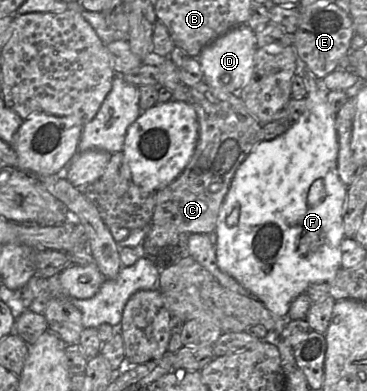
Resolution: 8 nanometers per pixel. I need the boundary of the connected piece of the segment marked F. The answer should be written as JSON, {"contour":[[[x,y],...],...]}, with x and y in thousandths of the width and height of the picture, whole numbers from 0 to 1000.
{"contour":[[[834,169],[823,176],[823,199],[834,225],[834,281],[820,299],[796,312],[790,325],[768,345],[741,358],[708,361],[684,391],[654,419],[629,463],[624,486],[610,506],[597,540],[589,575],[591,629],[589,629],[589,668],[602,693],[635,708],[673,747],[706,767],[749,813],[749,847],[755,864],[755,890],[763,903],[766,926],[782,957],[782,944],[798,944],[804,916],[798,890],[768,870],[768,847],[782,824],[793,816],[785,811],[785,793],[793,772],[817,752],[831,749],[834,739],[858,724],[899,724],[921,691],[929,685],[929,619],[940,609],[935,578],[935,529],[943,509],[948,476],[940,473],[924,448],[918,432],[921,407],[921,345],[916,335],[916,289],[891,258],[891,238],[880,205],[864,199]]]}

